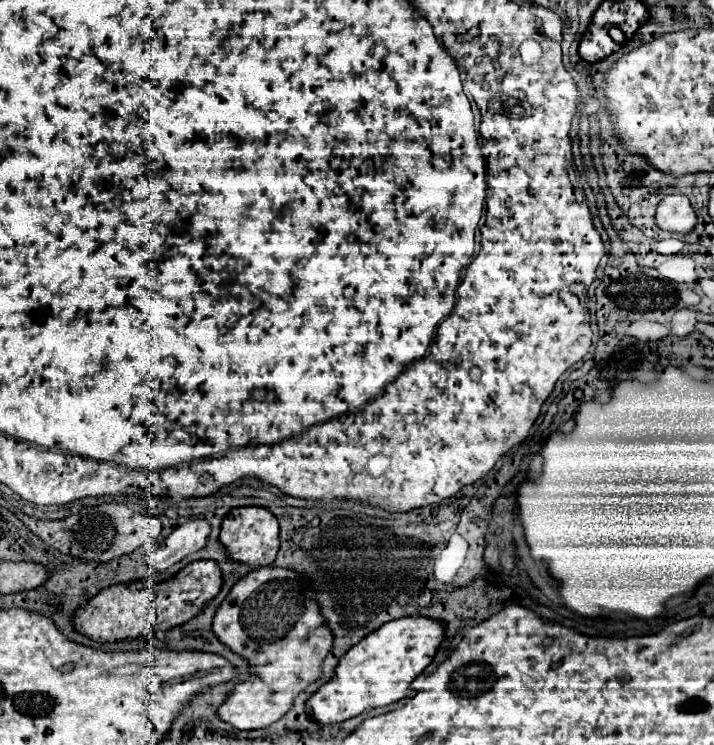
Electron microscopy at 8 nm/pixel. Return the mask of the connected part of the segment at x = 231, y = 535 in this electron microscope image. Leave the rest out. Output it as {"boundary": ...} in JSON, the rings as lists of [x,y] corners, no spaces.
{"boundary":[[[235,508],[231,510],[221,524],[219,542],[227,550],[231,562],[241,562],[247,566],[269,566],[273,564],[279,550],[279,524],[277,518],[267,508]]]}

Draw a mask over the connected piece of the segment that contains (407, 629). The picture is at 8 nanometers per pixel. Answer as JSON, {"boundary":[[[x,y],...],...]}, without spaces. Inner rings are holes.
{"boundary":[[[431,618],[393,620],[383,628],[367,634],[355,648],[345,652],[335,668],[335,676],[325,682],[307,702],[307,714],[319,724],[345,722],[369,708],[393,704],[407,696],[409,684],[431,664],[443,640],[443,622]]]}

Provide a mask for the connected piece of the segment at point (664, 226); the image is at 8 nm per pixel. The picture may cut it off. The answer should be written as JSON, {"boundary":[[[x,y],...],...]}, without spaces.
{"boundary":[[[683,194],[665,196],[657,206],[655,220],[661,230],[677,232],[677,234],[687,234],[697,224],[697,216],[695,216],[687,196],[683,196]]]}

